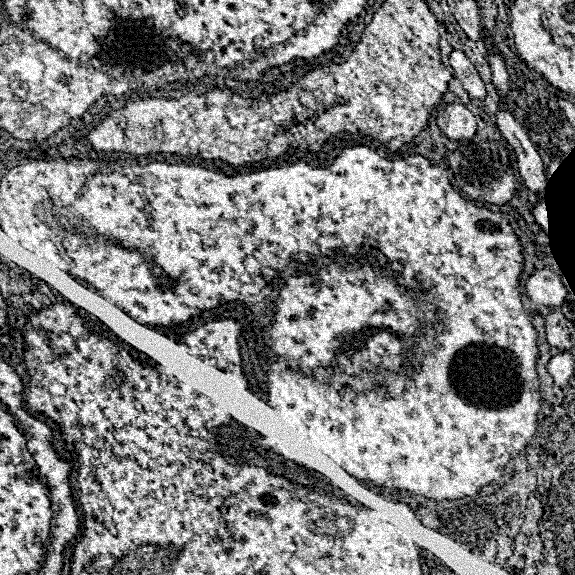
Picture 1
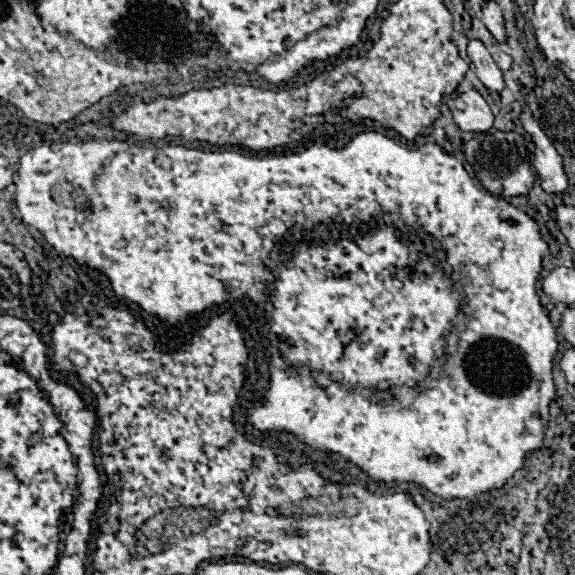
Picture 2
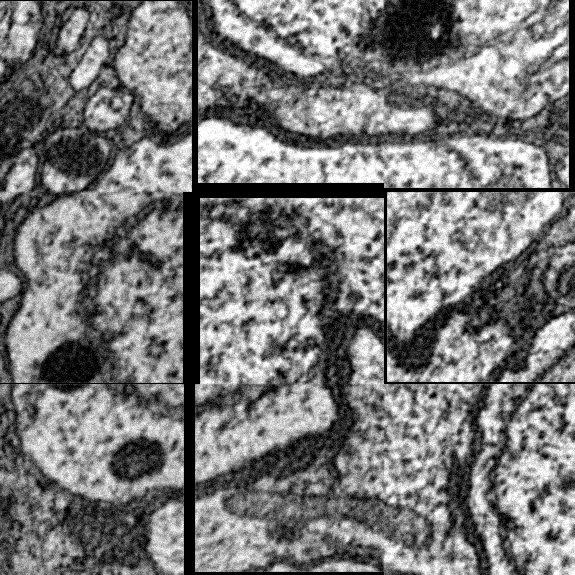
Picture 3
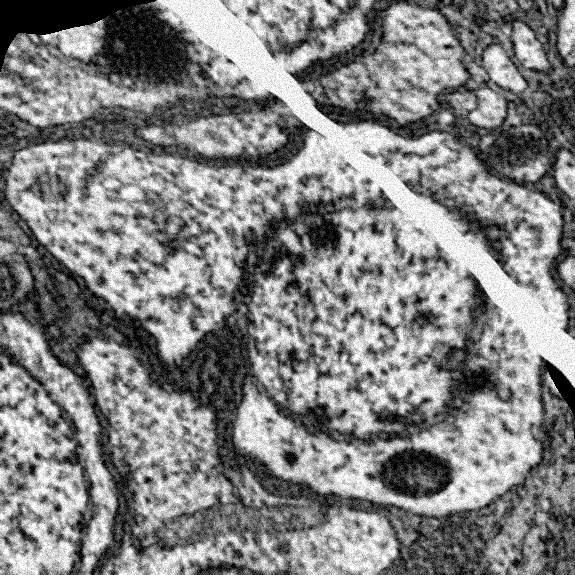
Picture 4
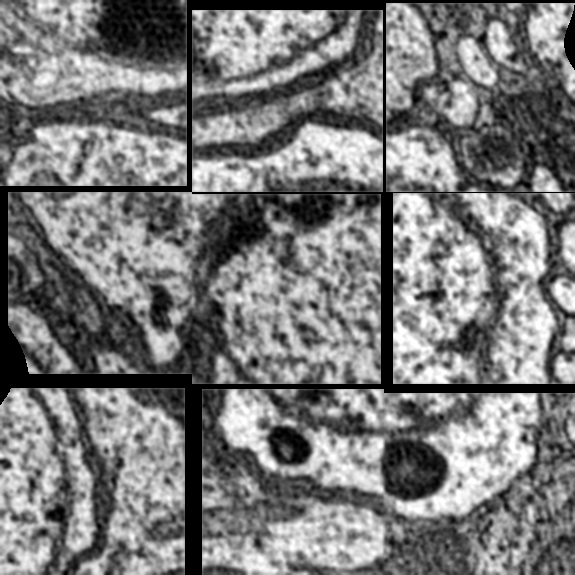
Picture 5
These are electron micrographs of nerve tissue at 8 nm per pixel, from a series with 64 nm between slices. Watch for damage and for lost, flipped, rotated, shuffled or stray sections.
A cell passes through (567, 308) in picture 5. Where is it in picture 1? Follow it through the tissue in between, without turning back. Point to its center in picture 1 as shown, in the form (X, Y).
(544, 288)

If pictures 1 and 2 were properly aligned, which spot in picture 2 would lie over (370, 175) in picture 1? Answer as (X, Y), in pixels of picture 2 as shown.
(387, 165)

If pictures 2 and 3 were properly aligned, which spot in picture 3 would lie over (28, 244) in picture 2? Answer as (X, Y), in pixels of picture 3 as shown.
(550, 242)

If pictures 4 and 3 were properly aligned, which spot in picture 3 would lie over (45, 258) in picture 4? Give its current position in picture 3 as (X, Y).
(525, 262)

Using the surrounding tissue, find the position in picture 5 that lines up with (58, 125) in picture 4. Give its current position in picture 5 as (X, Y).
(49, 106)

